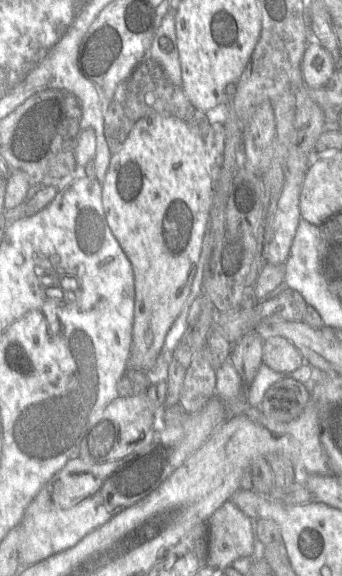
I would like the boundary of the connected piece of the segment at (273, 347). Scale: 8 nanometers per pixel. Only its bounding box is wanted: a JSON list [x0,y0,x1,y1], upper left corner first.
[262,336,305,373]

